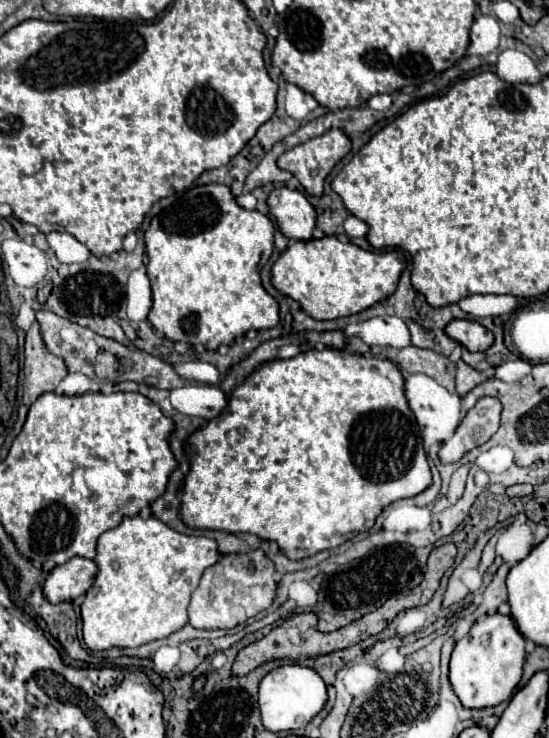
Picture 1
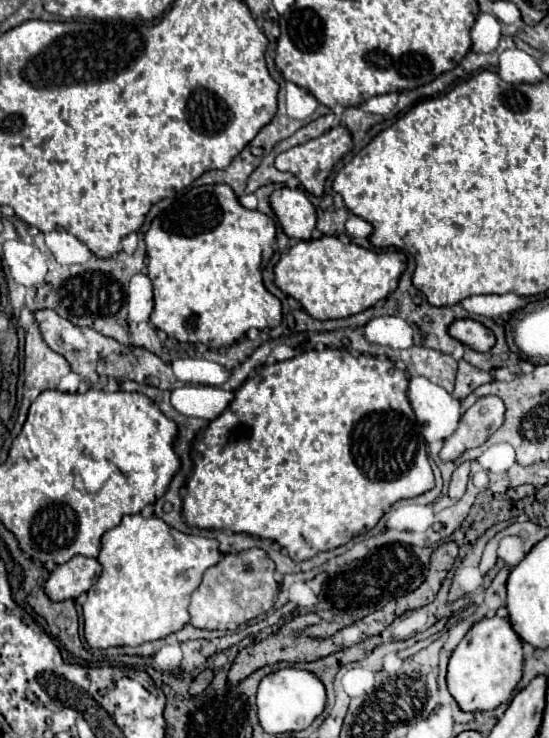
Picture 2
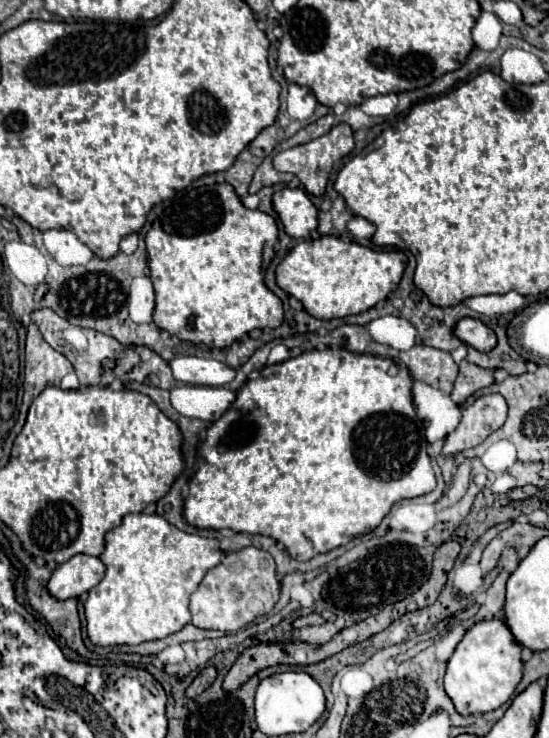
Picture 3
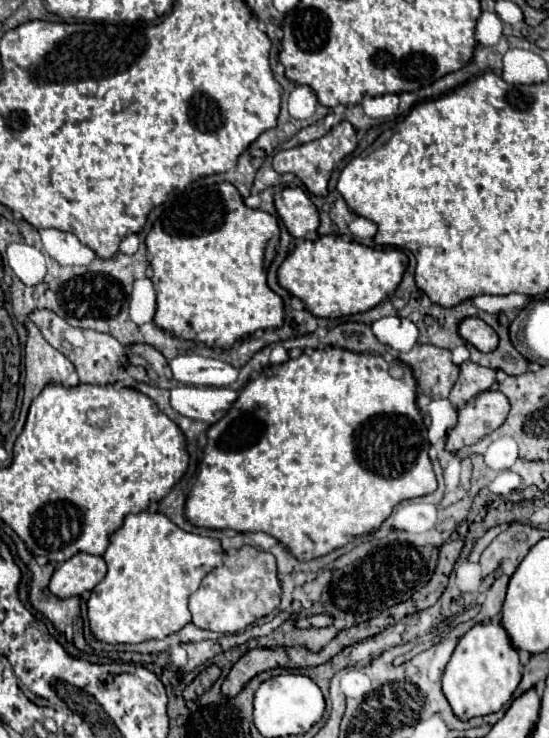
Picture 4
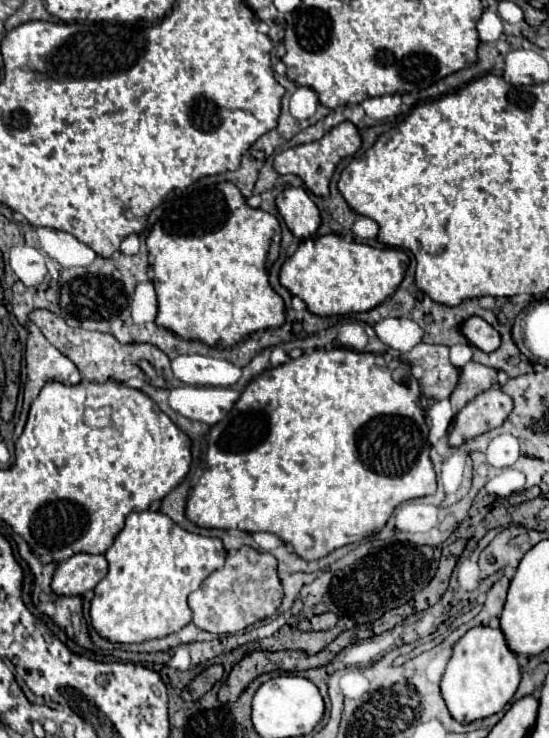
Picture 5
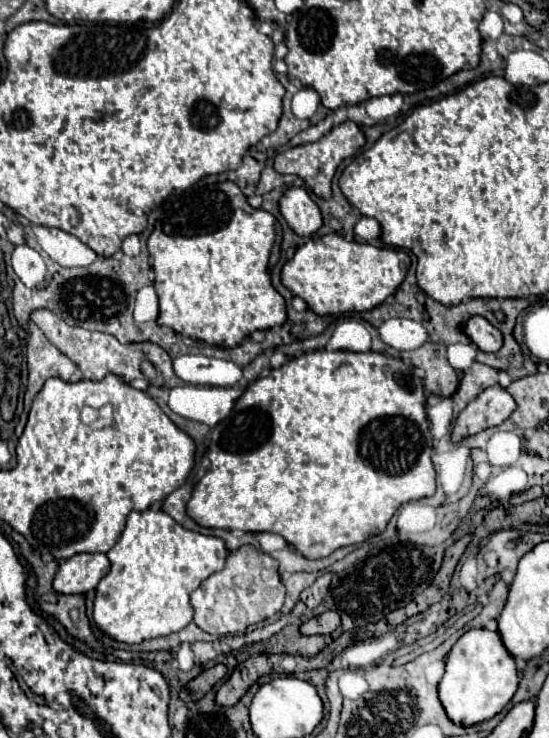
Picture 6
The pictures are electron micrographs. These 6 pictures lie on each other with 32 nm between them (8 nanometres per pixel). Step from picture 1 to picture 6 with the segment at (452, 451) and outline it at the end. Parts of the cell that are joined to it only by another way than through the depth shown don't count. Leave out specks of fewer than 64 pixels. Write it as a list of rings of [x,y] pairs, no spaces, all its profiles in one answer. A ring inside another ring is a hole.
[[[490,386],[458,414],[452,440],[460,442],[470,434],[500,426],[514,410],[516,400],[502,386]]]

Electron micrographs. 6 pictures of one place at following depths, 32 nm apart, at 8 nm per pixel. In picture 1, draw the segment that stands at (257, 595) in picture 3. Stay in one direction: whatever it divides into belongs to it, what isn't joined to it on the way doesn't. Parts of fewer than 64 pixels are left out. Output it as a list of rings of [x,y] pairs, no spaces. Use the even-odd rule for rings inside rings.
[[[250,550],[242,554],[226,554],[214,566],[206,568],[198,588],[192,594],[188,616],[190,624],[200,630],[216,628],[236,628],[248,618],[268,610],[276,596],[274,562],[260,550]]]

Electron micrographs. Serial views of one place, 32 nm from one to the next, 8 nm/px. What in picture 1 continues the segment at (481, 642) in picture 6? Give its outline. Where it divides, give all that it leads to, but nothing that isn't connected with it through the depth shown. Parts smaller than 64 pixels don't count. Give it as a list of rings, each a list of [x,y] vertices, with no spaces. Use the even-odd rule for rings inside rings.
[[[494,614],[476,622],[470,632],[456,644],[450,658],[450,686],[460,704],[472,708],[492,708],[512,698],[514,688],[522,678],[526,638],[518,632],[510,616]]]

